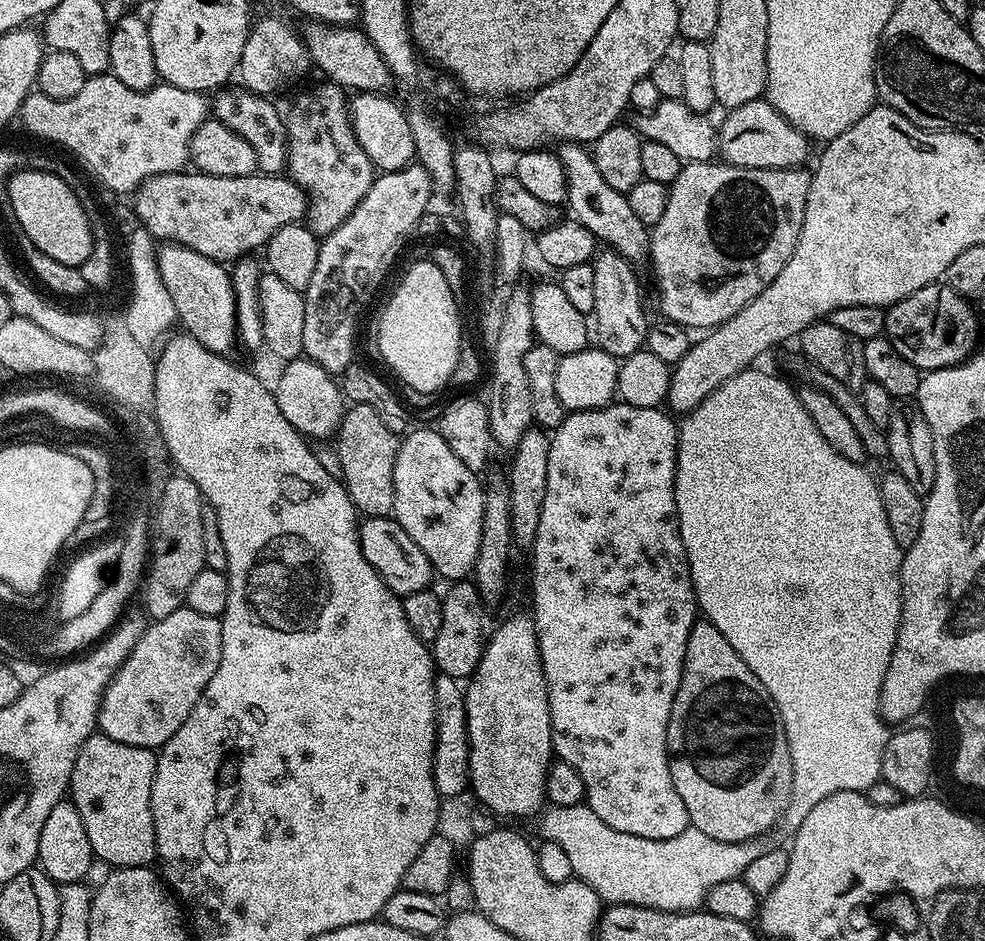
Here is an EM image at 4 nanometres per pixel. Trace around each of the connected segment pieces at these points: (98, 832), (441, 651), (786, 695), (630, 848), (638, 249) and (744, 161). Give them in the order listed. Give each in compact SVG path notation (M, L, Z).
M93 734L82 742L74 762L70 799L82 814L92 855L112 868L147 868L156 860L156 835L150 794L156 773L157 753L150 748L126 746L114 738Z
M471 579L457 580L449 583L447 587L448 589L440 596L442 627L438 630L438 638L430 641L432 663L435 664L439 675L464 682L475 674L476 667L479 666L484 653L486 643L484 607L486 607L486 601Z
M756 371L739 372L734 378L730 378L725 384L715 388L695 410L687 413L679 421L678 431L680 437L678 438L678 450L676 451L674 498L676 499L676 517L680 527L680 537L682 538L682 546L686 550L688 569L692 575L692 589L696 591L696 602L699 611L702 613L703 619L710 621L714 626L718 626L718 630L726 638L726 642L730 642L730 646L734 646L734 650L738 650L738 658L742 658L742 662L746 662L746 666L750 666L750 670L754 670L758 682L762 682L762 686L766 686L770 698L776 703L776 709L780 712L780 717L784 723L784 733L788 739L788 749L792 759L792 793L786 802L784 812L780 816L778 828L779 831L788 832L787 834L795 834L798 826L802 826L802 818L806 818L806 814L810 814L812 805L822 802L822 798L830 798L830 794L838 794L839 792L867 793L868 788L874 786L876 780L881 779L882 754L886 750L890 728L885 720L880 717L880 691L882 690L882 682L886 678L886 670L890 666L892 651L896 649L896 639L898 638L898 626L900 625L900 563L904 560L904 552L898 546L898 542L894 542L894 534L890 534L890 522L886 522L886 510L882 510L882 494L880 493L877 477L875 475L872 477L864 469L865 465L863 463L855 464L850 462L850 458L842 458L842 454L838 454L838 450L834 450L834 446L830 446L830 442L826 442L826 438L822 438L822 434L818 434L818 426L814 426L814 418L810 418L810 414L802 406L795 387L792 389L786 381L779 380L778 377L771 376L768 372Z
M587 803L545 807L539 813L539 820L539 839L558 842L558 846L562 846L570 858L573 877L590 885L605 905L633 904L643 908L656 908L659 912L694 912L703 909L710 890L718 886L718 882L741 879L746 866L750 866L754 858L766 854L770 847L769 841L764 838L746 842L718 842L718 838L710 838L710 834L702 834L702 830L691 826L682 830L678 838L638 838L634 834L622 834L614 830L614 826L606 826L606 822L602 822L602 818L598 818L598 814L594 814Z
M564 142L559 145L558 155L566 170L566 208L572 211L569 212L571 219L586 226L586 230L590 230L590 234L594 234L597 241L610 246L611 251L622 254L627 260L647 261L650 256L649 225L644 224L642 218L634 214L625 193L614 190L614 186L608 185L602 179L598 166L594 166L591 151L583 144Z
M767 98L754 102L746 102L746 106L738 106L727 113L724 121L719 121L716 134L718 156L725 164L733 164L735 168L799 168L808 156L809 137L799 132L788 119L775 108Z

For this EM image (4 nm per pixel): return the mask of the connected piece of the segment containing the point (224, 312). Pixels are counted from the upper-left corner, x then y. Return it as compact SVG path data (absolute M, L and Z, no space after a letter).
M167 242L159 245L156 253L158 274L162 282L170 292L174 300L174 310L179 327L189 336L193 336L206 350L221 354L231 353L232 347L237 347L238 337L236 335L236 295L232 289L232 278L229 269L221 261L214 258L206 258L206 254L198 254L198 250L190 250L181 244L170 244Z

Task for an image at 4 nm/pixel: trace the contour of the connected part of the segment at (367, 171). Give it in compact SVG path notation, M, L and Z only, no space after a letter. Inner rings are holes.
M323 82L317 88L308 88L292 105L286 108L284 128L288 131L288 162L286 172L290 179L304 191L308 198L306 223L309 230L317 238L328 236L366 198L366 190L370 190L374 179L374 169L370 158L366 158L366 150L358 146L358 138L352 129L350 100L345 89L339 84Z

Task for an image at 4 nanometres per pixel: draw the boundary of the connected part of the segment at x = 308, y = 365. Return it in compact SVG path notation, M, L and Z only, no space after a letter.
M307 358L289 360L281 368L274 391L282 418L309 441L324 442L335 437L346 411L346 397L337 377Z

